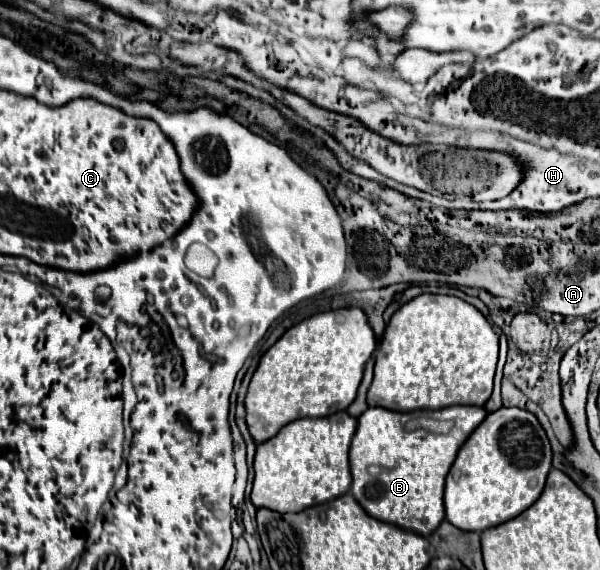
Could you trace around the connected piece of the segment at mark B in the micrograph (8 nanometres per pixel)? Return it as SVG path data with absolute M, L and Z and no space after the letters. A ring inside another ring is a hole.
M449 406L443 410L425 412L389 412L385 408L367 408L359 418L357 432L351 442L351 492L363 510L393 526L411 530L423 538L431 536L445 518L443 484L457 456L457 450L469 434L487 416L479 406ZM415 414L433 420L451 420L453 428L447 434L433 434L425 428L415 428Z

